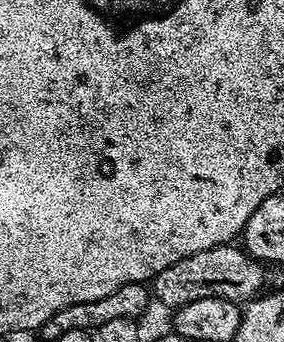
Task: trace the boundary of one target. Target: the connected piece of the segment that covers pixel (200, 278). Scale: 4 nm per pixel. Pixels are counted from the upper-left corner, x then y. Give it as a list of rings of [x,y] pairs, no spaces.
[[[229,243],[210,247],[210,251],[198,251],[186,259],[178,259],[178,263],[170,263],[166,271],[162,271],[157,277],[152,278],[150,282],[151,292],[164,305],[169,305],[169,310],[175,311],[181,309],[186,303],[194,303],[194,299],[230,299],[237,303],[247,303],[261,292],[260,284],[264,281],[265,266],[261,262],[254,260],[249,253],[244,252],[243,248]]]

